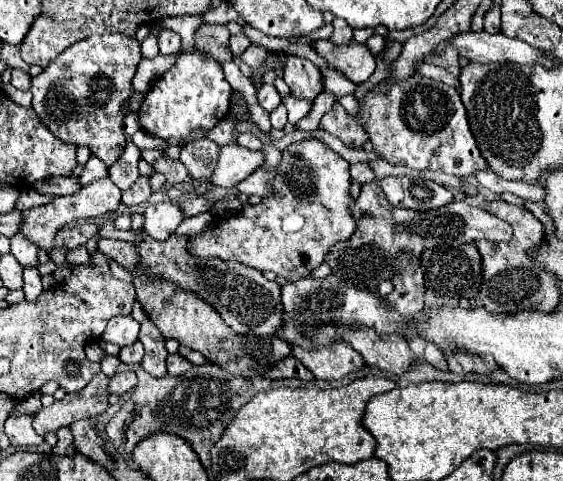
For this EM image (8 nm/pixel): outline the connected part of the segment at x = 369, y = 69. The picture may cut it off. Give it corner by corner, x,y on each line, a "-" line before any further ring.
319,39
319,41
313,41
311,47
321,57
325,57
325,61
329,65
333,65
341,73
345,73
353,83
367,81
373,75
373,71
375,71
373,53
365,45
359,45
355,41
335,47
331,41

